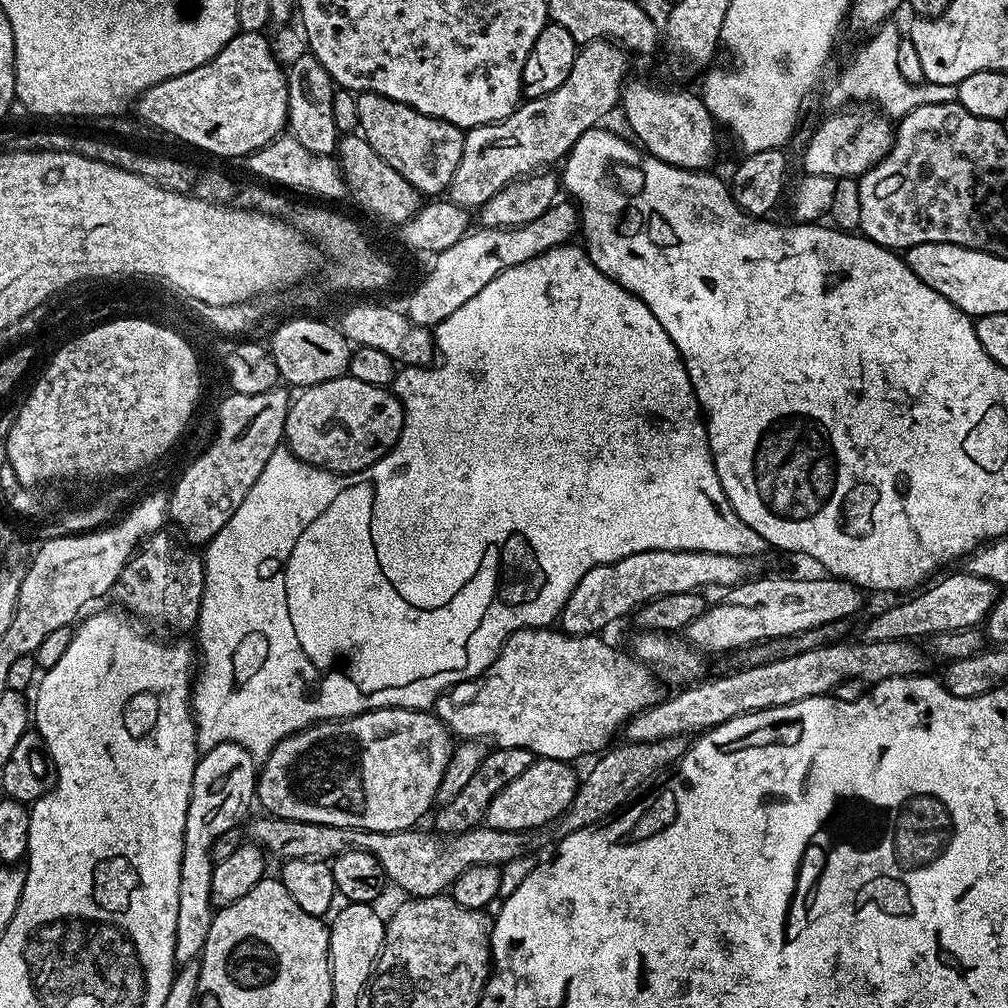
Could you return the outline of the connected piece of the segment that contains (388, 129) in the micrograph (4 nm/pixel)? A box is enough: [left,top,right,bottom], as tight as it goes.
[355,92,465,198]

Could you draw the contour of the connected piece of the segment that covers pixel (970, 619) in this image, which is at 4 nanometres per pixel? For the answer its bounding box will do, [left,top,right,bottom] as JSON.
[862,570,998,642]

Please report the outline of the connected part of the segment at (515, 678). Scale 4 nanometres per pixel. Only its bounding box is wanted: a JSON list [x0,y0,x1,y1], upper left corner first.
[434,626,662,762]

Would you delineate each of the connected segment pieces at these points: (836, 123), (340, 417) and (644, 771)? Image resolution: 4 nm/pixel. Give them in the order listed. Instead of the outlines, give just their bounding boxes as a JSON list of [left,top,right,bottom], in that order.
[[802,102,893,178],[284,374,404,474],[558,736,689,837]]

